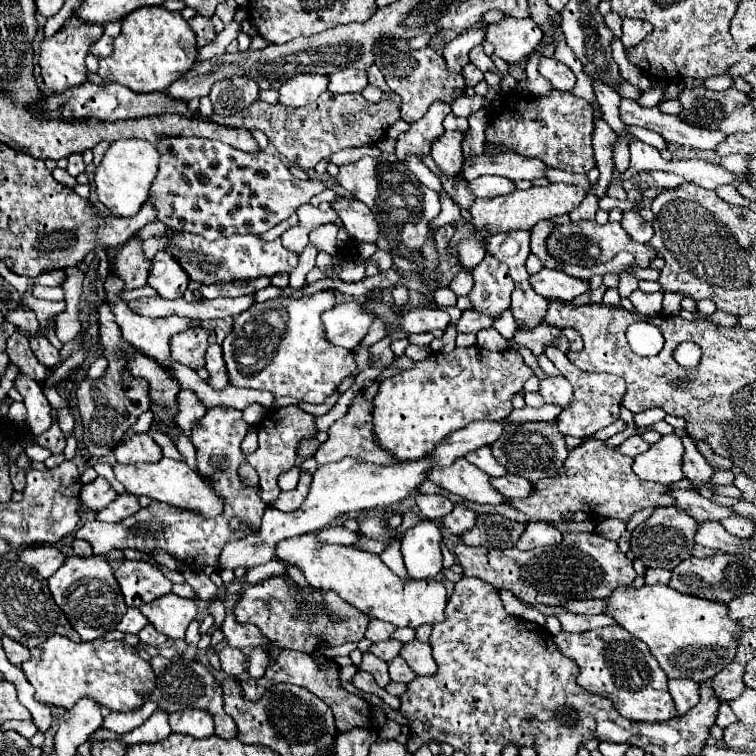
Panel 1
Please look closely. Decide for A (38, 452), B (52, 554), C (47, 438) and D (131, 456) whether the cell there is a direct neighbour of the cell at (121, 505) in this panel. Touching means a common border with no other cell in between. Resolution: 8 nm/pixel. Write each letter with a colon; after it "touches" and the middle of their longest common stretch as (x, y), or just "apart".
A: apart
B: apart
C: apart
D: apart

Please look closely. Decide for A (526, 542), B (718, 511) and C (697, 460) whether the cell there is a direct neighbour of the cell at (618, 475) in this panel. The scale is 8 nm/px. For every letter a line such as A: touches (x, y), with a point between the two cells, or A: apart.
A: touches (540, 520)
B: touches (671, 496)
C: apart

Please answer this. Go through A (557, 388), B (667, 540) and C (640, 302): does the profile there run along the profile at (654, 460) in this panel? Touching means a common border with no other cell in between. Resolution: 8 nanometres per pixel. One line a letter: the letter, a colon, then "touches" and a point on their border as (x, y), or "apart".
A: apart
B: apart
C: apart

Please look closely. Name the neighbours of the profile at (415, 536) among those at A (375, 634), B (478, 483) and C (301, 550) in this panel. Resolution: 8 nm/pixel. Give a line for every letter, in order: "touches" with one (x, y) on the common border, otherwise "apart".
A: apart
B: apart
C: touches (420, 579)

